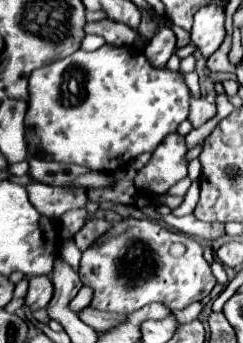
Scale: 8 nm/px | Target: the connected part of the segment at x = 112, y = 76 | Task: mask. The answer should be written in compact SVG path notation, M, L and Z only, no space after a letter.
M105 44L95 52L77 50L67 58L37 68L29 80L29 108L25 116L25 142L29 158L71 162L97 172L113 172L127 166L135 156L153 152L157 144L189 116L191 90L183 74L155 68L145 54L133 46Z

